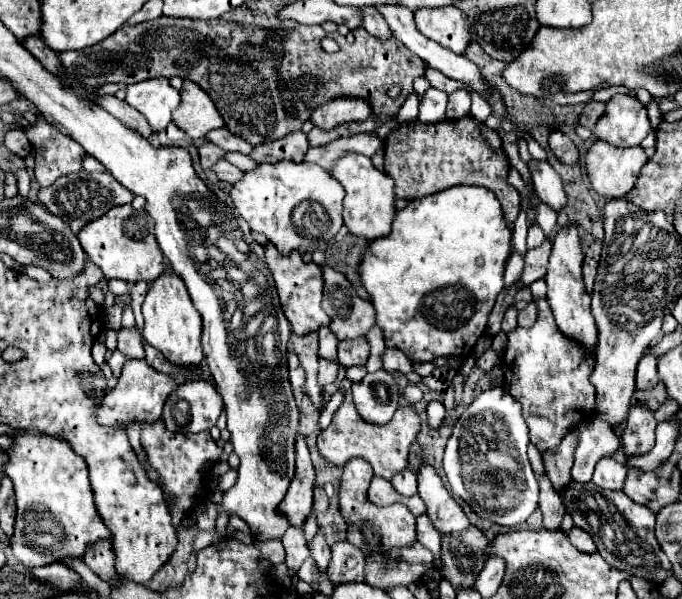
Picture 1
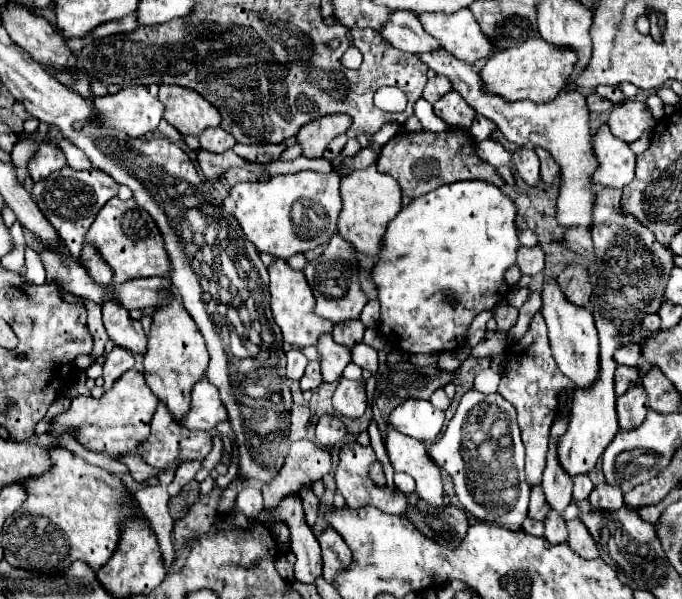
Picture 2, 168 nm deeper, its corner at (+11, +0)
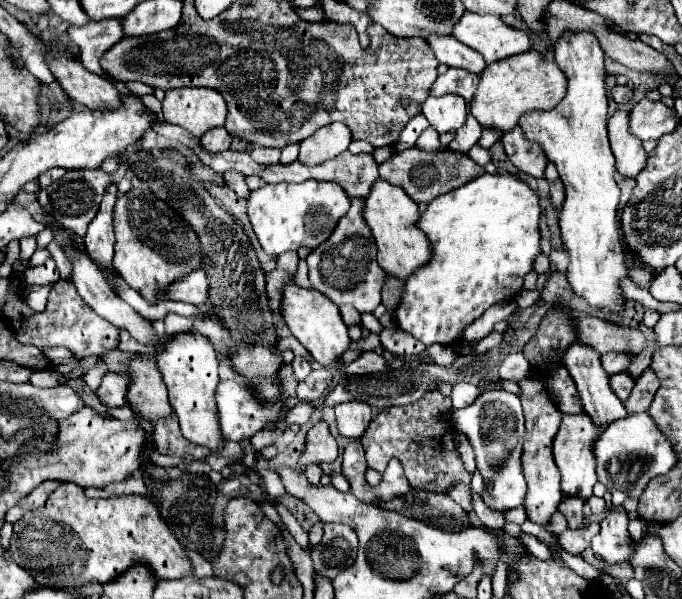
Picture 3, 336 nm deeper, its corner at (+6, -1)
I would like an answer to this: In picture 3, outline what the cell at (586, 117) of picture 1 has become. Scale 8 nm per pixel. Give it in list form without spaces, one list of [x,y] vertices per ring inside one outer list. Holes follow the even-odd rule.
[[[621,84],[621,86],[615,86],[615,88],[611,90],[611,96],[613,96],[613,100],[615,100],[617,104],[625,106],[625,104],[631,102],[631,98],[633,98],[633,90],[631,90],[627,84]]]

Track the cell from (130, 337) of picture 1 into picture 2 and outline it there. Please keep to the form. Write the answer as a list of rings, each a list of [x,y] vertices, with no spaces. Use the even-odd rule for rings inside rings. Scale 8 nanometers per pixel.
[[[114,347],[114,349],[108,353],[106,361],[104,361],[104,373],[102,373],[102,377],[104,377],[104,389],[110,389],[112,383],[114,383],[124,371],[128,371],[128,369],[132,369],[132,367],[134,367],[134,357],[132,357],[132,353],[130,353],[130,351],[124,351],[122,347]]]

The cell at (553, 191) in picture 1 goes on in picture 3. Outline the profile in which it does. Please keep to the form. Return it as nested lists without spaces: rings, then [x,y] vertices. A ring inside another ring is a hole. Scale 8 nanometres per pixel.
[[[515,128],[513,132],[507,132],[501,138],[501,142],[505,146],[505,152],[507,152],[509,160],[519,170],[523,170],[525,174],[531,174],[535,178],[541,178],[543,176],[545,166],[547,166],[547,156],[545,156],[543,148],[537,142],[527,140],[523,136],[523,130],[521,128]]]

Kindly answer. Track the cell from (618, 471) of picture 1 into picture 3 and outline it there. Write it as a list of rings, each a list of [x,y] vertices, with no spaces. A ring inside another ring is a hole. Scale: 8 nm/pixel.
[[[623,508],[611,512],[605,520],[601,520],[601,530],[591,544],[595,558],[603,560],[605,564],[619,564],[631,558],[631,554],[635,552],[635,546],[629,536],[627,524],[629,524],[629,518]]]

